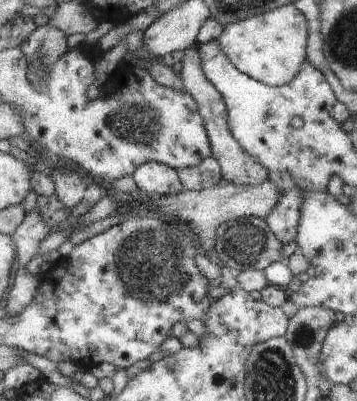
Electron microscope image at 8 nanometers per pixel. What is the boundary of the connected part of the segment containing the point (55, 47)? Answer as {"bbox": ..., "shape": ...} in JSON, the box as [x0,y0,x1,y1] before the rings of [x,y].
{"bbox":[20,23,70,93],"shape":[[[48,23],[39,26],[20,46],[34,67],[32,75],[27,77],[29,83],[37,91],[49,93],[49,77],[44,75],[44,69],[52,68],[63,55],[67,55],[70,47],[67,45],[66,33]]]}

